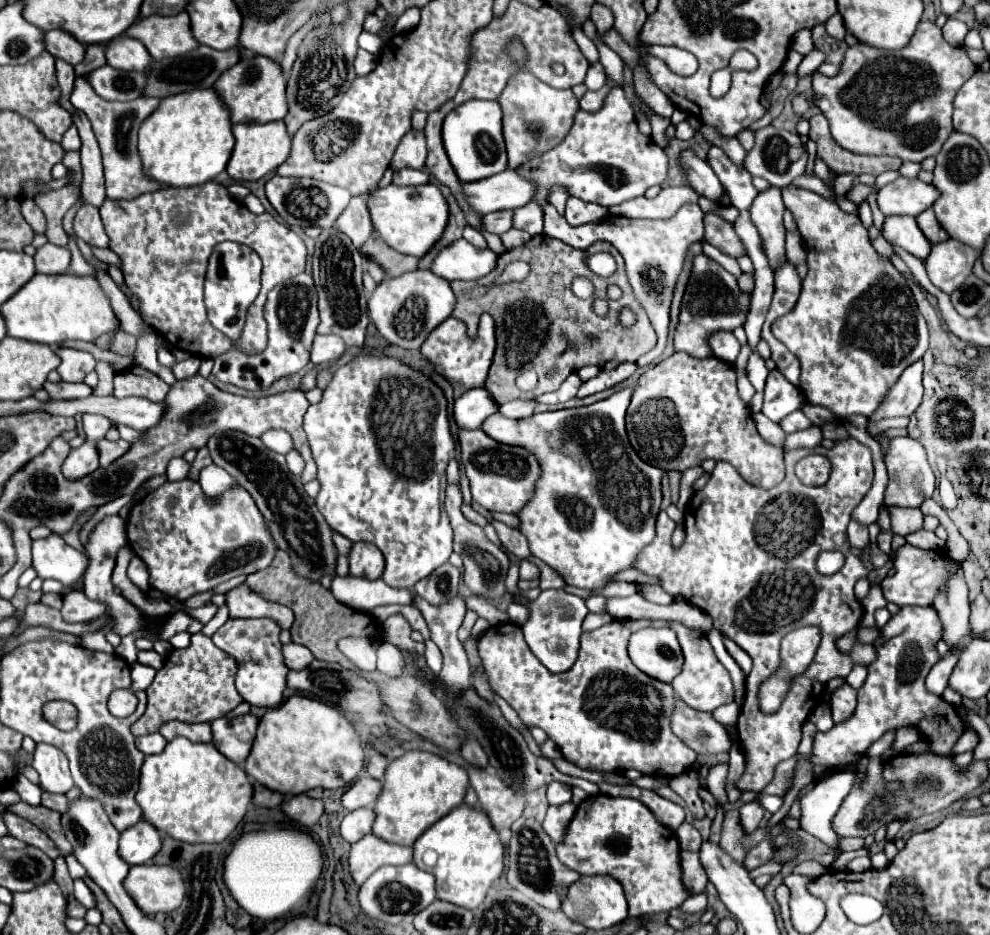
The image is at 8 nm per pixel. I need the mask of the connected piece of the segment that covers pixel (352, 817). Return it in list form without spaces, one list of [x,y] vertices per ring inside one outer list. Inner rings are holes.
[[[360,808],[360,810],[348,812],[340,824],[340,834],[350,844],[356,840],[362,840],[366,834],[372,832],[374,820],[376,820],[376,814],[372,808]]]

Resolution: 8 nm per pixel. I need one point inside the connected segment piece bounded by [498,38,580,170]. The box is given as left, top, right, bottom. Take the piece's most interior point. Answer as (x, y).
(536, 116)

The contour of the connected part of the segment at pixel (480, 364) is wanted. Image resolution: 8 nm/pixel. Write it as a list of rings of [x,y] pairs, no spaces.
[[[488,314],[480,316],[480,328],[478,328],[478,338],[470,340],[466,336],[466,324],[458,318],[448,318],[444,320],[436,330],[430,332],[426,342],[422,344],[420,352],[434,364],[436,372],[444,374],[452,384],[460,382],[468,388],[474,386],[484,386],[484,380],[488,376],[488,368],[492,364],[492,356],[496,350],[496,334],[494,334],[494,320]]]

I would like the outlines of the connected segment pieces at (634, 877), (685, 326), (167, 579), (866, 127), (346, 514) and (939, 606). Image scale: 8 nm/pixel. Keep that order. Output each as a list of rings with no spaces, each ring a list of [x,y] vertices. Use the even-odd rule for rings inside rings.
[[[604,794],[588,796],[570,820],[564,840],[554,846],[560,862],[578,874],[606,874],[618,880],[626,892],[632,918],[674,910],[688,898],[688,890],[682,884],[676,834],[660,824],[638,800]]]
[[[700,254],[694,258],[694,270],[684,294],[682,302],[682,312],[680,312],[680,322],[674,334],[674,348],[680,352],[686,352],[696,358],[708,358],[714,356],[708,338],[720,330],[734,332],[734,328],[744,326],[746,314],[748,314],[748,304],[750,304],[750,294],[744,294],[738,286],[738,280],[726,272],[720,264],[710,260],[708,256]]]
[[[188,478],[180,482],[166,482],[132,506],[128,516],[128,546],[146,564],[150,574],[150,588],[180,602],[188,600],[194,594],[214,590],[218,584],[234,576],[252,574],[266,568],[278,550],[264,526],[260,510],[256,508],[252,496],[246,490],[232,488],[220,494],[220,502],[212,502],[202,492],[200,484]]]
[[[922,20],[912,40],[902,50],[872,48],[864,42],[850,46],[840,64],[840,72],[834,78],[826,78],[820,72],[812,74],[812,92],[814,92],[814,104],[830,122],[830,132],[842,148],[854,154],[886,154],[910,162],[922,162],[928,156],[936,156],[944,140],[950,136],[952,100],[960,90],[960,86],[972,74],[974,74],[974,64],[970,62],[966,50],[962,46],[950,46],[944,40],[942,30],[934,22]]]
[[[360,352],[352,362],[334,372],[322,400],[308,408],[304,430],[318,464],[318,510],[348,540],[366,540],[380,548],[386,558],[382,580],[388,586],[412,588],[450,558],[452,526],[444,512],[444,486],[446,466],[456,444],[450,432],[448,400],[440,386],[394,356]]]
[[[956,562],[956,576],[940,588],[934,604],[932,604],[940,620],[944,624],[944,642],[948,646],[964,646],[964,640],[972,634],[968,628],[970,616],[970,600],[968,600],[968,586],[964,580],[962,566]]]

